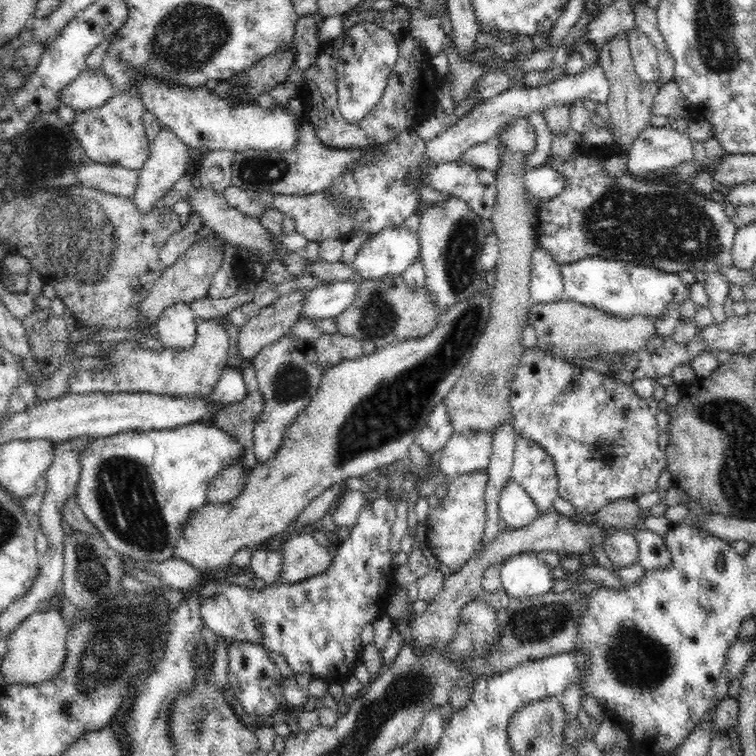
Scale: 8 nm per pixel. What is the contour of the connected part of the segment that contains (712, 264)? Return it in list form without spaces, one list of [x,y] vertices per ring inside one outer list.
[[[583,147],[578,156],[568,162],[553,160],[548,154],[543,164],[556,169],[569,183],[563,194],[558,194],[545,202],[541,210],[536,213],[540,247],[558,265],[574,263],[582,258],[598,257],[677,274],[682,270],[717,272],[722,266],[734,264],[732,248],[738,227],[726,216],[723,204],[712,198],[706,198],[693,187],[678,186],[668,179],[656,177],[650,179],[645,175],[632,176],[628,170],[627,174],[612,179],[603,171],[605,151],[606,149],[600,147],[587,149]]]

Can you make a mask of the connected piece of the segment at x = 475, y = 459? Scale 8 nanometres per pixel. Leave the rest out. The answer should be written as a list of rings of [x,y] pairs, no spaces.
[[[491,431],[453,433],[440,449],[437,473],[451,480],[475,470],[486,471],[492,454]]]

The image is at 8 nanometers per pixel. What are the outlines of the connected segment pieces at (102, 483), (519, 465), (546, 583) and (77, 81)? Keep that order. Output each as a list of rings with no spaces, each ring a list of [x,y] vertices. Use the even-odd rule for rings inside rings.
[[[192,423],[173,429],[128,431],[111,437],[92,439],[80,456],[76,497],[84,516],[100,531],[108,546],[119,557],[142,561],[173,558],[176,541],[189,518],[207,503],[207,485],[224,467],[245,457],[244,445],[214,424]]]
[[[517,436],[511,478],[524,488],[540,514],[553,510],[552,503],[559,497],[558,477],[555,463],[544,448]]]
[[[537,553],[512,555],[500,564],[502,586],[511,599],[540,596],[551,590],[552,568],[540,560]]]
[[[101,68],[84,69],[70,84],[60,90],[59,104],[74,112],[92,110],[114,95],[113,84]]]

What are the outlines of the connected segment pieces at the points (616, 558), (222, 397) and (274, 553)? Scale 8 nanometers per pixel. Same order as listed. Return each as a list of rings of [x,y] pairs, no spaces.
[[[610,527],[601,547],[614,565],[628,566],[638,560],[639,546],[636,535],[627,530]]]
[[[228,366],[206,401],[212,405],[232,404],[240,402],[247,394],[242,373],[238,368]]]
[[[261,547],[253,549],[247,570],[259,583],[274,584],[282,572],[283,558],[280,549]]]

